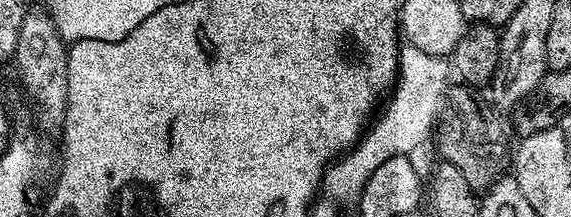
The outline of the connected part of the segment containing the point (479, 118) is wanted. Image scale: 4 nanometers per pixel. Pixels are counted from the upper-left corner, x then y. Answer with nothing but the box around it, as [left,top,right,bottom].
[433,89,509,192]

